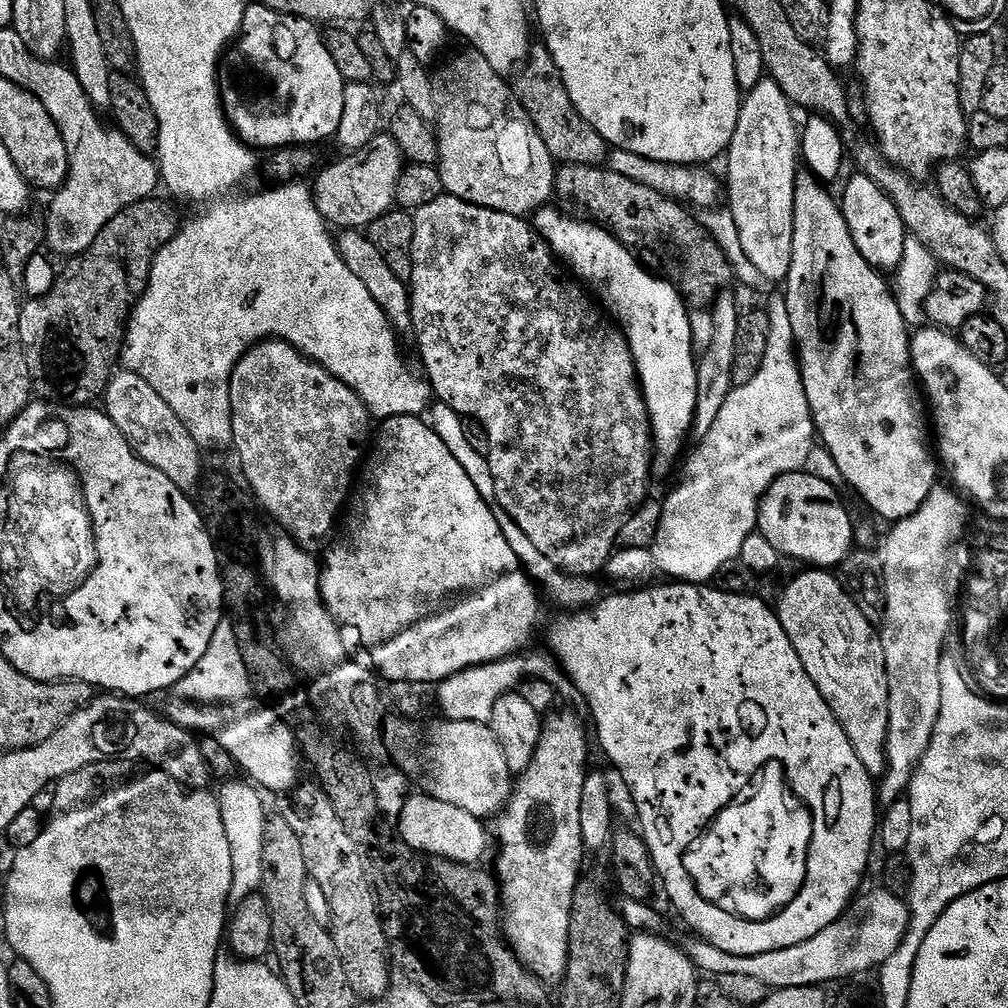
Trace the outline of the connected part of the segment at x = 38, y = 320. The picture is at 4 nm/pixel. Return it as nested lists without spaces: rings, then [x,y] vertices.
[[[149,198],[140,200],[136,204],[132,204],[128,208],[123,208],[116,217],[107,224],[98,234],[98,238],[94,238],[94,242],[85,252],[81,252],[79,256],[69,259],[68,264],[57,275],[54,286],[46,295],[37,296],[29,299],[20,310],[20,342],[19,345],[24,353],[24,361],[30,370],[30,378],[32,379],[32,391],[41,401],[51,402],[53,404],[63,404],[65,406],[88,406],[93,403],[92,399],[103,397],[104,389],[108,387],[108,381],[114,375],[114,367],[112,363],[117,363],[118,357],[122,352],[124,343],[124,327],[128,323],[129,316],[132,315],[132,309],[135,308],[140,295],[148,288],[148,279],[152,273],[152,263],[156,260],[156,255],[167,246],[170,241],[175,238],[177,232],[182,227],[182,219],[176,213],[177,205],[175,203],[167,204],[164,200],[156,200],[157,198]]]

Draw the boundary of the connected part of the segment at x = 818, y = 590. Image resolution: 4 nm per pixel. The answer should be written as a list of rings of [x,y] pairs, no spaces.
[[[804,570],[797,580],[789,579],[784,593],[780,596],[778,615],[794,650],[798,650],[798,658],[802,658],[802,666],[806,666],[806,674],[810,674],[822,698],[826,698],[834,718],[838,718],[842,730],[846,730],[846,738],[850,738],[850,746],[854,746],[858,762],[866,766],[872,777],[883,777],[888,769],[890,686],[886,654],[882,650],[879,631],[864,617],[862,610],[858,610],[858,606],[848,597],[848,592],[839,579],[828,570]]]

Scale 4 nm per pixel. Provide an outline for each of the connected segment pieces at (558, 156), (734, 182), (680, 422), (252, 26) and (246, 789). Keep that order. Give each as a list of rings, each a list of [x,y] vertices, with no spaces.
[[[533,47],[515,80],[516,100],[522,106],[522,110],[526,110],[530,122],[534,122],[534,126],[538,130],[542,142],[546,142],[546,150],[550,150],[553,160],[561,165],[600,166],[609,159],[610,146],[598,134],[598,130],[594,130],[594,126],[590,126],[590,122],[586,122],[580,117],[578,110],[570,102],[570,94],[566,94],[562,74],[558,70],[554,58],[548,53],[547,47]]]
[[[771,78],[762,79],[743,97],[738,126],[726,153],[726,204],[737,223],[742,249],[768,282],[787,281],[792,269],[794,190],[801,159],[800,132],[792,111],[792,101],[779,86]]]
[[[545,206],[535,213],[534,227],[553,253],[567,265],[571,275],[581,285],[590,289],[591,295],[603,305],[607,315],[615,321],[628,340],[636,363],[636,374],[640,377],[644,401],[648,407],[648,420],[652,424],[654,472],[657,477],[664,476],[675,466],[684,443],[690,440],[695,407],[698,404],[698,352],[692,345],[689,305],[672,283],[645,268],[637,253],[626,247],[621,240],[617,240],[607,228],[584,218],[573,218],[567,211],[552,207]]]
[[[258,2],[249,3],[244,9],[240,34],[223,61],[218,83],[220,102],[232,131],[253,150],[316,146],[319,140],[331,141],[338,130],[338,122],[342,122],[346,82],[342,74],[338,74],[334,58],[330,58],[330,50],[326,50],[321,29],[308,20],[283,16]]]
[[[230,779],[218,792],[218,824],[224,829],[224,838],[230,842],[230,854],[232,855],[232,881],[230,882],[229,905],[240,904],[246,898],[257,895],[262,888],[262,830],[266,830],[268,816],[264,812],[264,800],[259,791],[251,783],[241,781],[243,779]]]

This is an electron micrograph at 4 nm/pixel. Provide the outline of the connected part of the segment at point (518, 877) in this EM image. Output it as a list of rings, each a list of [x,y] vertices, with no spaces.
[[[572,712],[554,715],[543,721],[532,764],[519,773],[512,797],[499,813],[494,828],[495,839],[500,839],[500,861],[495,871],[506,920],[508,916],[513,924],[506,940],[525,968],[545,982],[559,976],[561,979],[568,970],[572,899],[582,879],[580,867],[586,857],[582,842],[582,786],[590,771],[589,729],[587,732]]]

